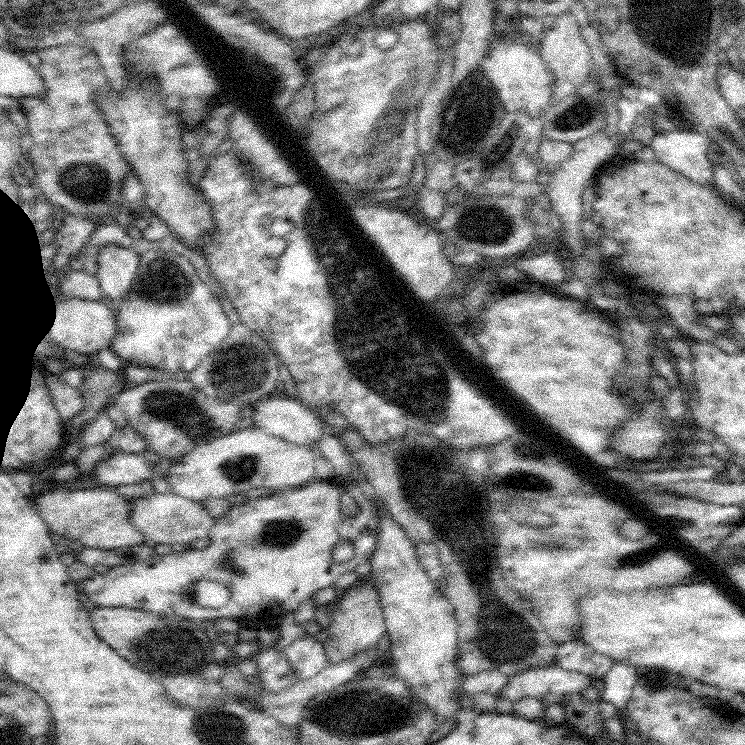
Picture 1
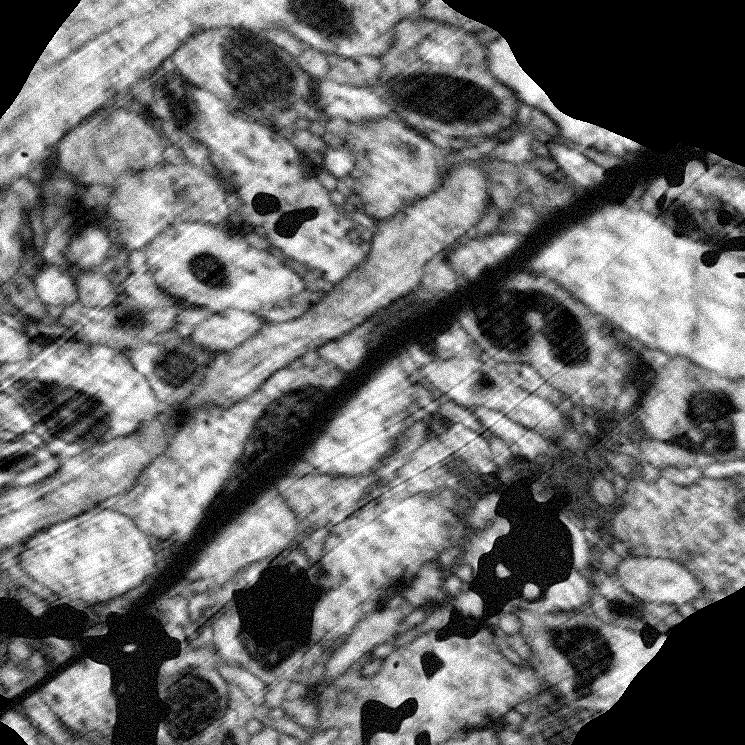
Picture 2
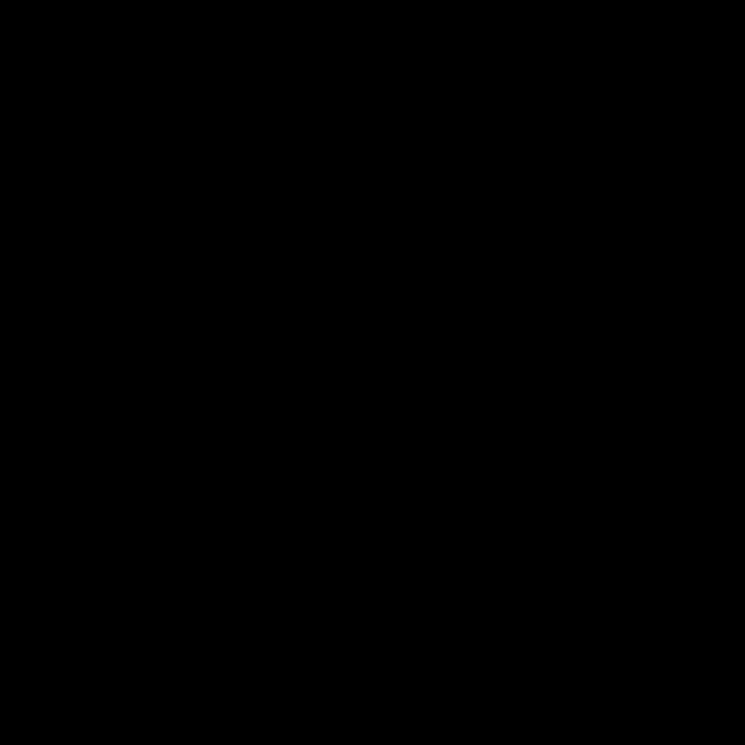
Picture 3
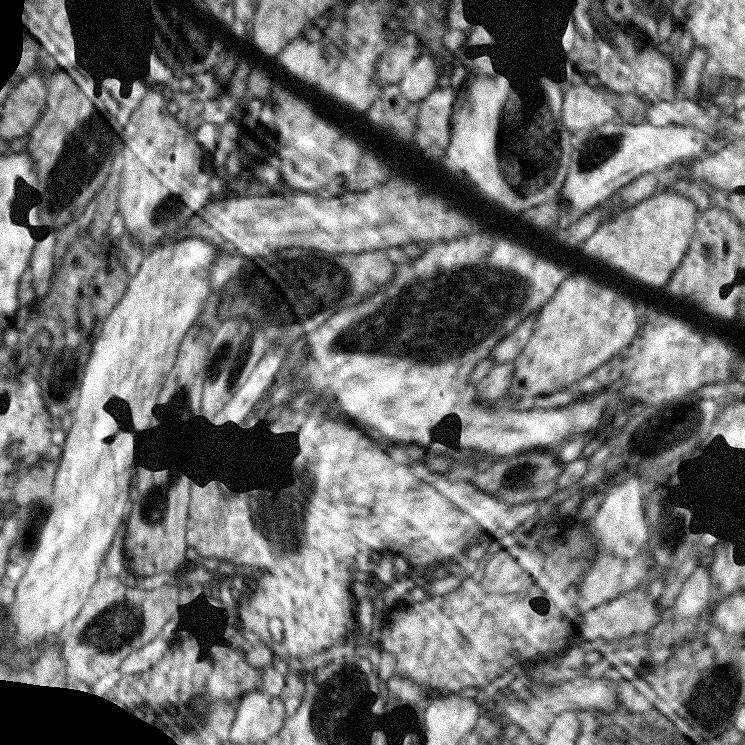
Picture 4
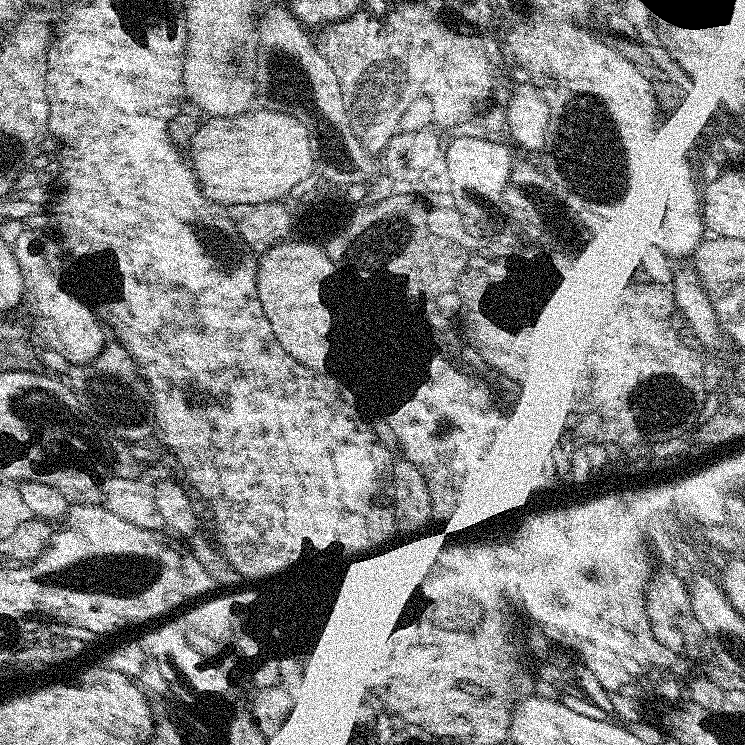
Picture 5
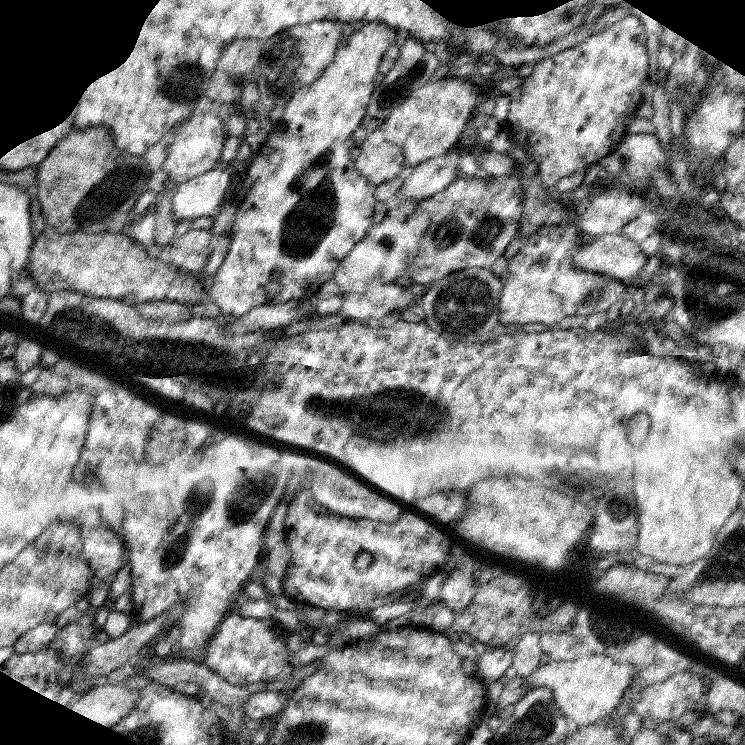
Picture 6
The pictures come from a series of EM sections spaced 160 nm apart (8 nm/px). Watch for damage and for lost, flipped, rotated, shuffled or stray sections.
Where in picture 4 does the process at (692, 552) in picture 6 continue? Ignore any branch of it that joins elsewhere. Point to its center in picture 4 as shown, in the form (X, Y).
(635, 247)

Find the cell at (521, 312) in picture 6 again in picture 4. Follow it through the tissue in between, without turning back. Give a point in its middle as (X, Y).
(511, 146)

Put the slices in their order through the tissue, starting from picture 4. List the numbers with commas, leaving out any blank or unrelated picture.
4, 2, 1, 6, 5

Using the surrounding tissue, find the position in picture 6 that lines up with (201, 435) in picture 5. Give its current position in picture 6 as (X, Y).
(395, 355)

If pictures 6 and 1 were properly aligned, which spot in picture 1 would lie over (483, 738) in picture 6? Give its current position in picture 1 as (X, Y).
(639, 152)

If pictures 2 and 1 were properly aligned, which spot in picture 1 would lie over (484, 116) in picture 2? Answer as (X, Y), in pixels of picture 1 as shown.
(400, 705)

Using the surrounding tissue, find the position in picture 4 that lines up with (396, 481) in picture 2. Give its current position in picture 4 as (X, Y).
(342, 458)

